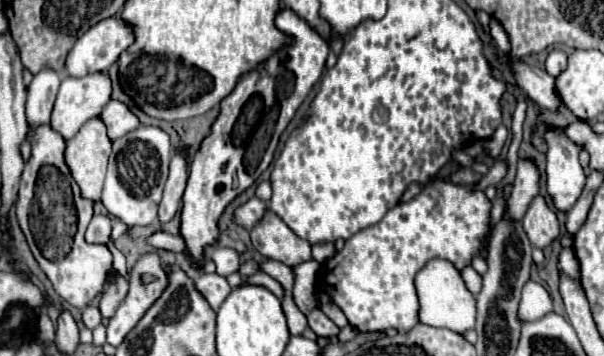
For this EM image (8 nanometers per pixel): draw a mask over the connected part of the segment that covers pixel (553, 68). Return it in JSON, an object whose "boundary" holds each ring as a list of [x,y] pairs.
{"boundary":[[[552,51],[552,53],[548,55],[544,67],[546,67],[546,71],[548,71],[552,77],[558,77],[558,75],[564,71],[564,67],[566,67],[566,53],[564,53],[564,51]]]}

